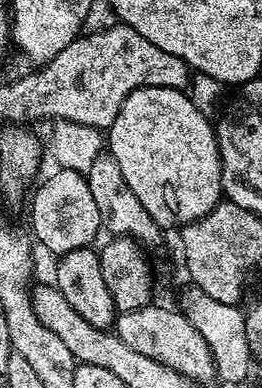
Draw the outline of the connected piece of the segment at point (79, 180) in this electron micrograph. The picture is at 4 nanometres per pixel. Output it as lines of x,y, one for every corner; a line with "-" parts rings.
62,169
52,170
52,175
44,181
40,182
34,188
31,199
31,227
34,238
43,242
43,247
47,251
52,251
55,257
69,253
73,249
81,249
82,247
91,247
94,239
101,232
101,216
97,209
96,203
93,201
93,192
89,189
86,175
77,173
76,171
64,171

